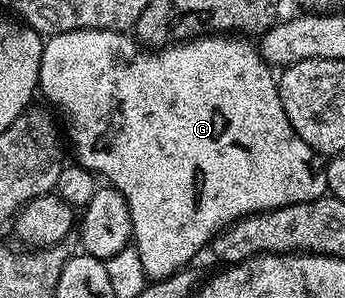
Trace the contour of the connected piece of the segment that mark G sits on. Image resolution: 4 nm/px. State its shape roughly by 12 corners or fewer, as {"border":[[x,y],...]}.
{"border":[[42,44],[146,278],[326,196],[260,48]]}

